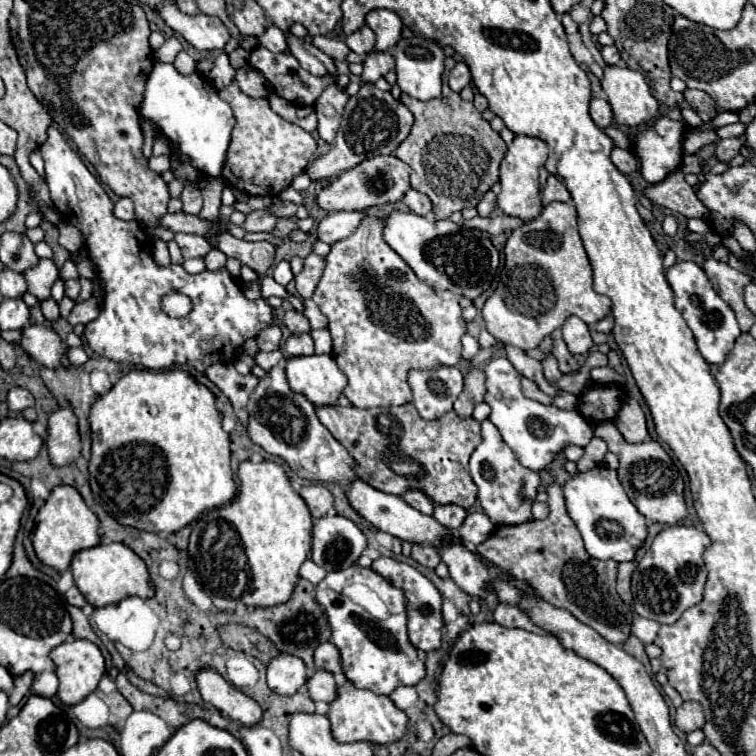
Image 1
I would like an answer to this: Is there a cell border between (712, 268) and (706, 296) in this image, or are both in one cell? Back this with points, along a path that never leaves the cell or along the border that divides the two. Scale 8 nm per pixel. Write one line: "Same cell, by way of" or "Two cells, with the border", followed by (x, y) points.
Two cells, with the border (702, 266), (713, 288), (735, 313), (742, 332)

